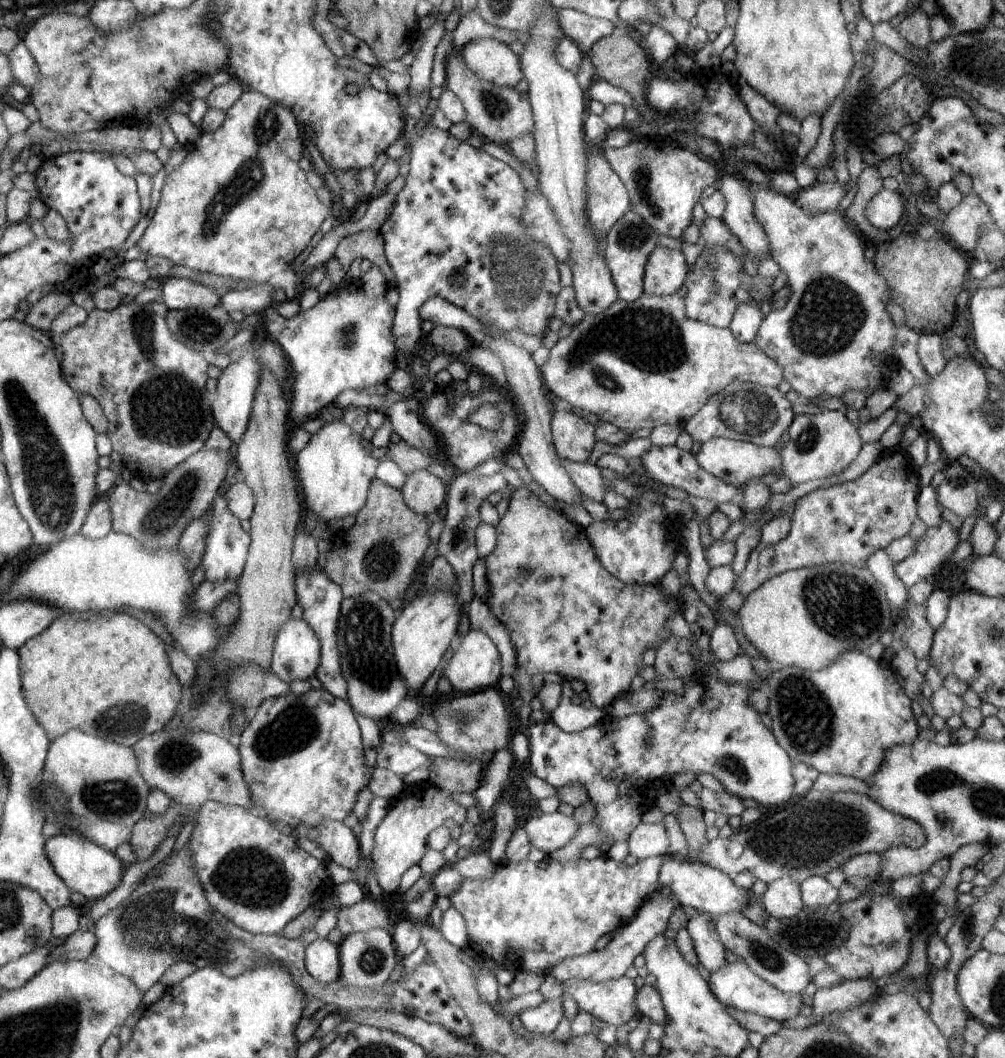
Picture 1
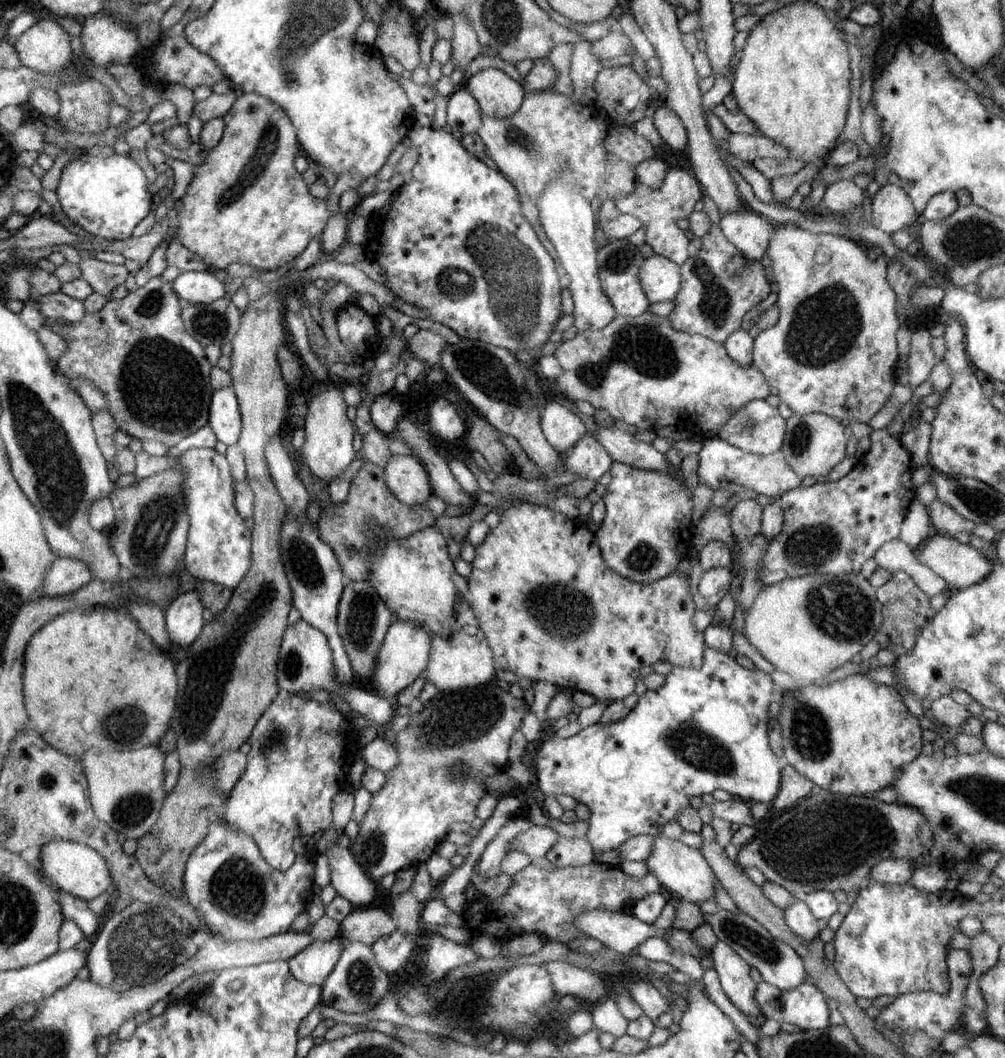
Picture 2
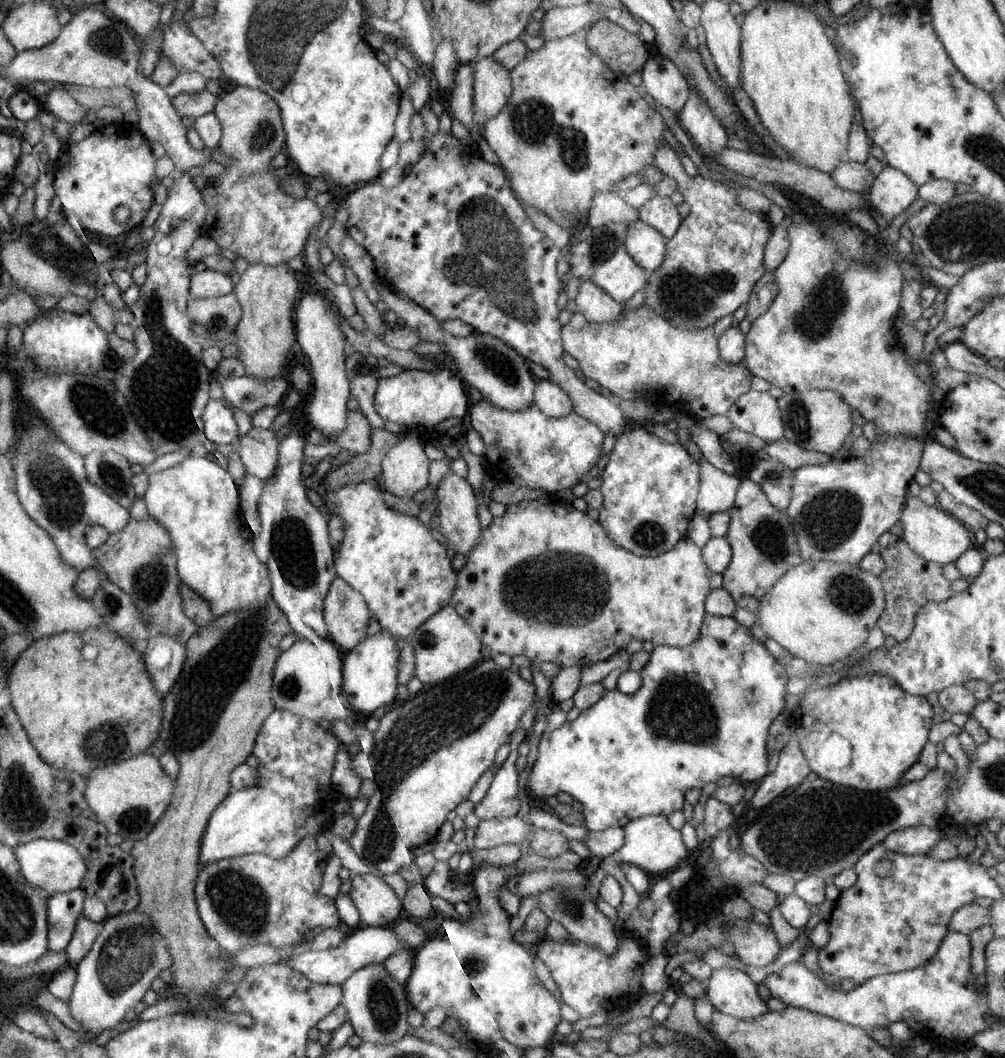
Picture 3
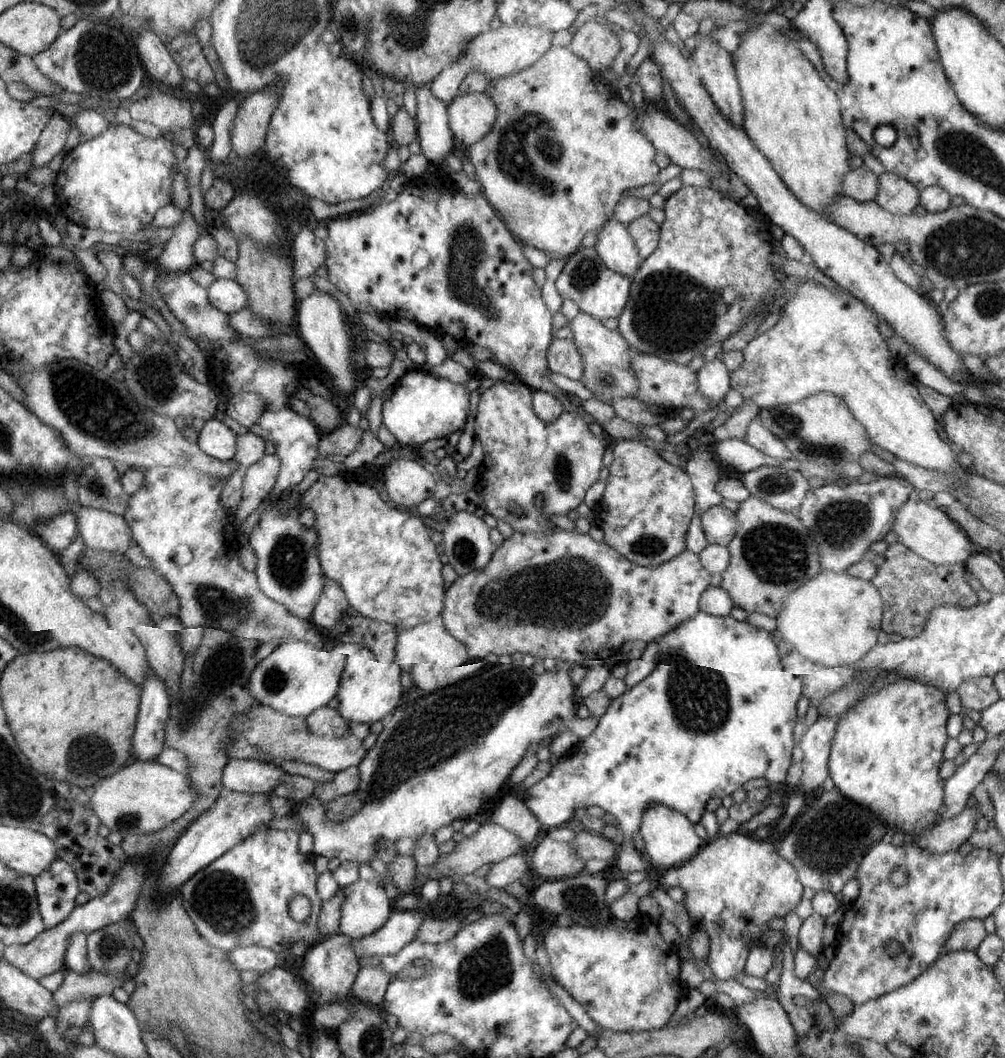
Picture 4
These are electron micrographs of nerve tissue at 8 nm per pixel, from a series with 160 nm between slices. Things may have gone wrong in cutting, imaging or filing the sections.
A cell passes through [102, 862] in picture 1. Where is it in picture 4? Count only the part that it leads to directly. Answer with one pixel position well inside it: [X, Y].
[30, 852]

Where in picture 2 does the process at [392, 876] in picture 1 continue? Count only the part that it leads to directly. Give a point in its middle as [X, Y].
[408, 818]

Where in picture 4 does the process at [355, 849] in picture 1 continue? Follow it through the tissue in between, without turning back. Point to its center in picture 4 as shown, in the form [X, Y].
[366, 909]

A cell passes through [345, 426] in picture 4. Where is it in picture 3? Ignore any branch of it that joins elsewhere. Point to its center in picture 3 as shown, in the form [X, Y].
[357, 439]

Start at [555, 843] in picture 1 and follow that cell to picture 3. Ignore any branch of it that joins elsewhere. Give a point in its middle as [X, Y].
[512, 830]

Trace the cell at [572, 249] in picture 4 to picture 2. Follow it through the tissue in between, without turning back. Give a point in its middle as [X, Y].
[561, 136]

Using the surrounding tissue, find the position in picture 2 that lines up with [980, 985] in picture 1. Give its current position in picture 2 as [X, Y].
[986, 998]

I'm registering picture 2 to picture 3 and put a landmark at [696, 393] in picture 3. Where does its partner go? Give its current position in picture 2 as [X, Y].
[699, 411]

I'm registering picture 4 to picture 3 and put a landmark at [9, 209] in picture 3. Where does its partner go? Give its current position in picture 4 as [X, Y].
[0, 191]

